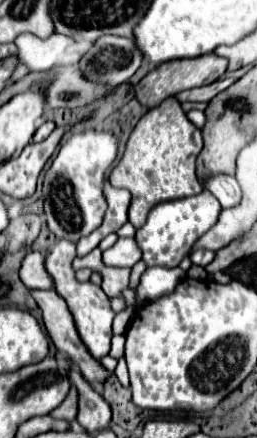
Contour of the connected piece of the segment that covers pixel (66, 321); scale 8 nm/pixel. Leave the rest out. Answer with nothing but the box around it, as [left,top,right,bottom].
[31,291,109,381]

